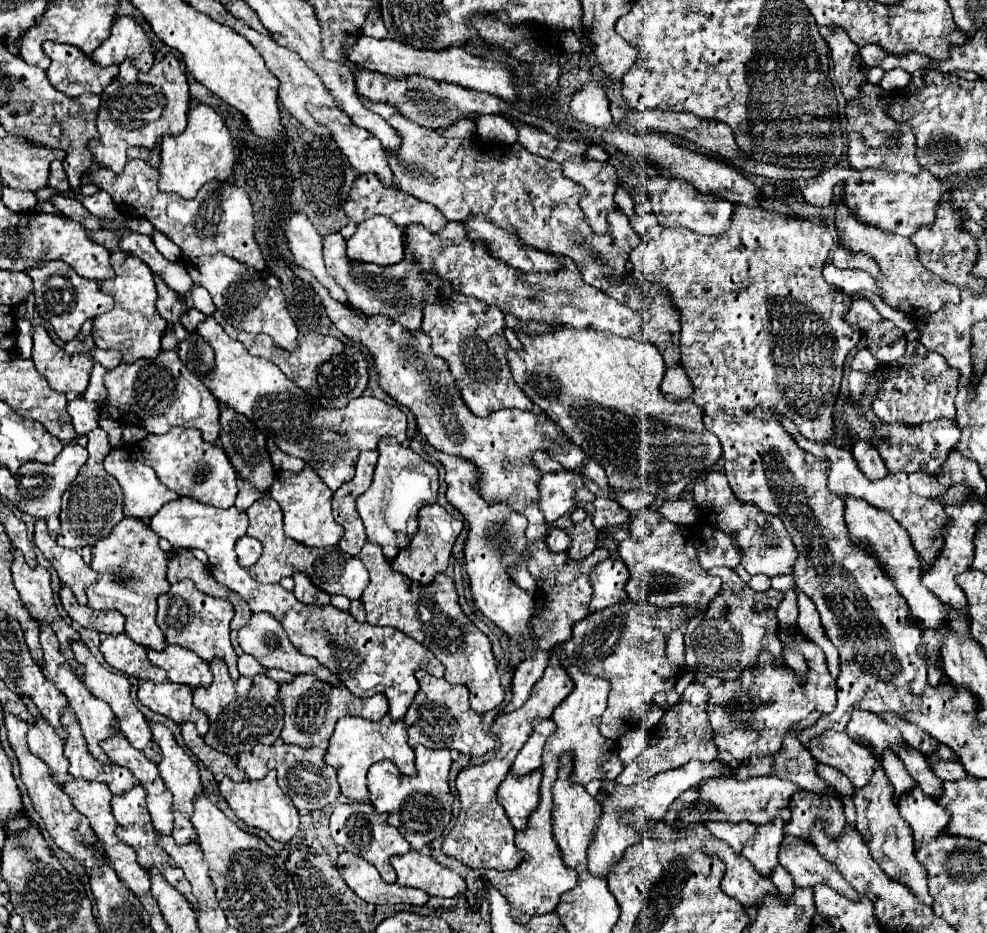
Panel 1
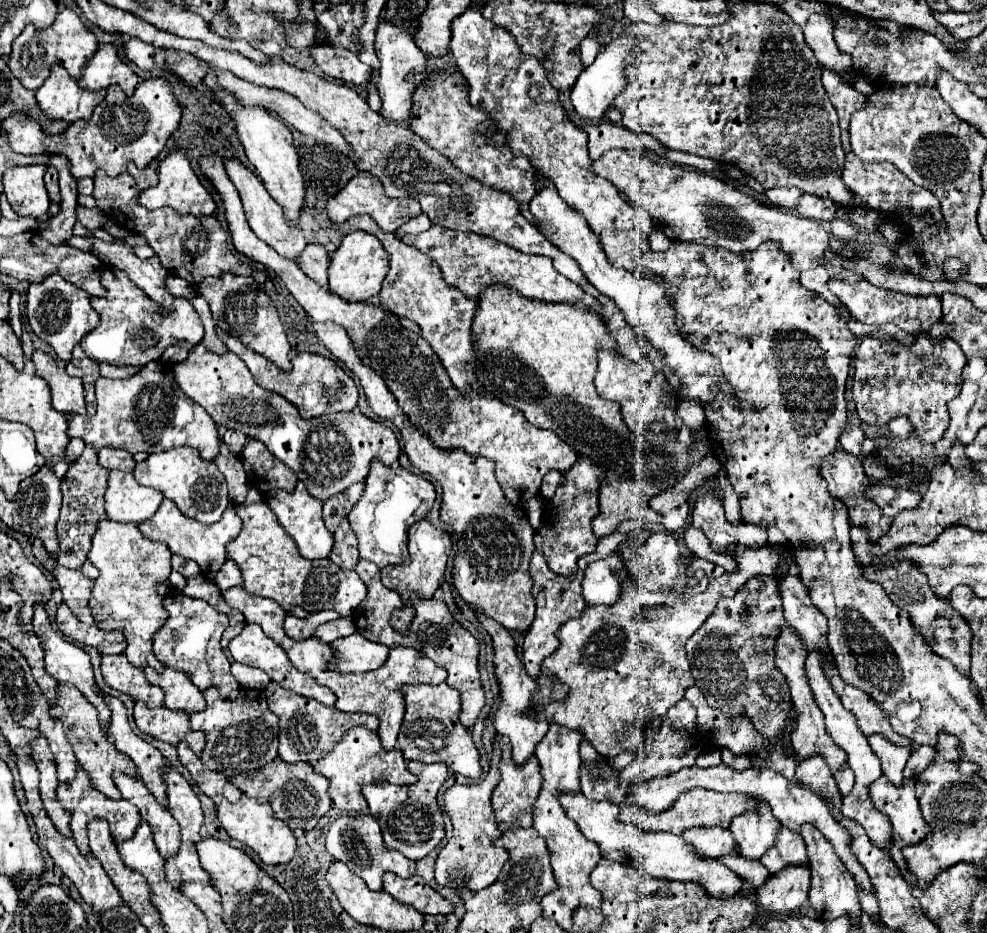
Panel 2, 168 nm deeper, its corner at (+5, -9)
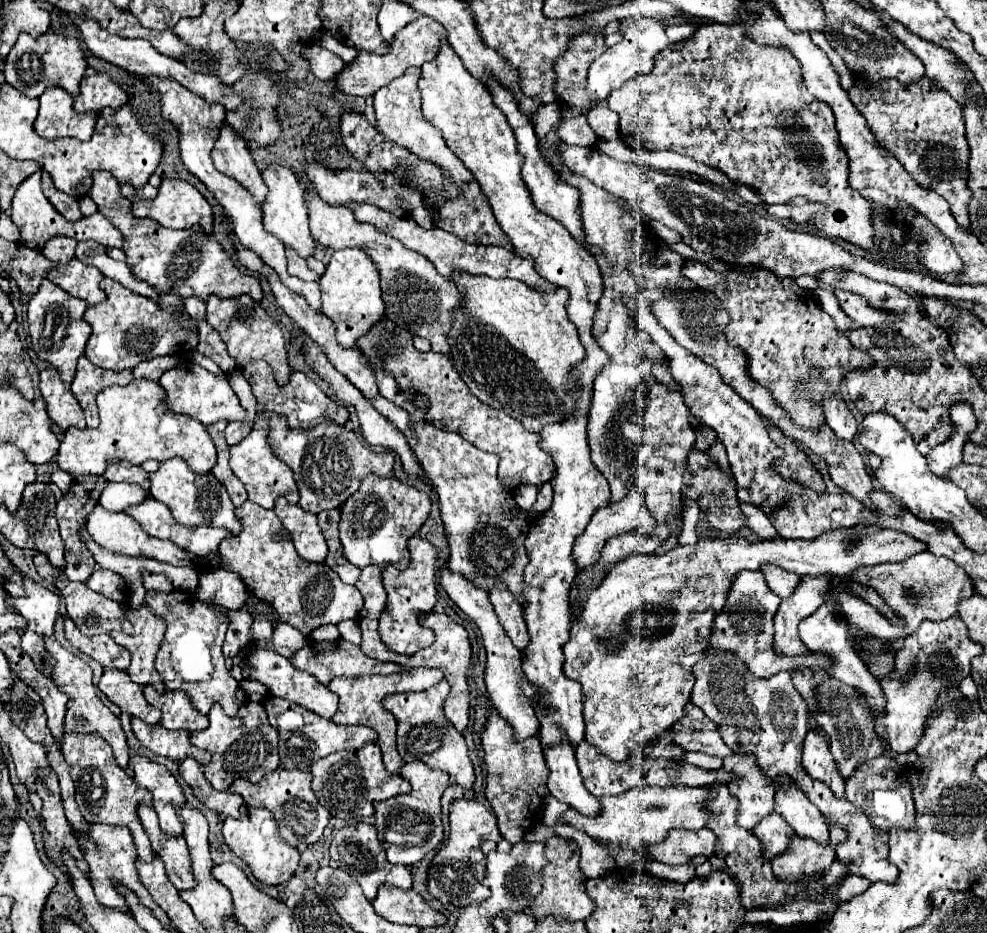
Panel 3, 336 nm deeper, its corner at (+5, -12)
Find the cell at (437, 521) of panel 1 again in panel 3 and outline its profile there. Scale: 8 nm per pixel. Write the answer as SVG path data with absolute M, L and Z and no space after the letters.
M412 536L408 540L408 550L410 550L410 566L402 572L392 566L388 566L382 576L384 576L384 588L388 592L388 602L386 608L380 616L380 638L388 646L388 650L396 654L406 654L412 656L422 648L428 648L434 642L434 632L430 628L420 626L418 616L422 612L432 612L436 604L436 592L434 592L434 564L436 564L436 548L418 536Z

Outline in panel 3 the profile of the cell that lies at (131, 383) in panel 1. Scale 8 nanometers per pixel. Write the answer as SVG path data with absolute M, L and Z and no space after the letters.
M134 380L128 386L104 388L98 394L98 406L100 406L100 426L96 430L68 428L68 432L62 438L62 444L60 444L60 450L58 450L58 456L56 456L56 464L58 464L60 470L68 472L70 476L74 476L74 478L76 476L102 476L104 470L106 470L106 462L110 458L126 460L134 466L142 466L142 462L146 462L146 460L166 462L170 458L182 458L182 460L186 460L190 470L196 472L196 474L208 474L214 468L216 448L214 448L204 424L200 424L198 420L194 420L190 416L172 414L166 408L164 392L162 392L162 386L158 382Z

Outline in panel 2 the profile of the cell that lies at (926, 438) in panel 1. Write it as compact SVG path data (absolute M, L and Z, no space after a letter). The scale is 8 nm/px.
M905 416L898 417L888 424L889 430L894 432L897 437L906 439L913 432L913 427L909 419Z

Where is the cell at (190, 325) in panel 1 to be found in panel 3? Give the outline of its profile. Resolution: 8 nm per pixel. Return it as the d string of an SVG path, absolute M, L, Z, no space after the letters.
M104 278L100 282L100 288L108 296L106 302L98 306L88 306L84 312L84 320L92 326L92 336L86 346L86 358L94 366L122 372L126 368L134 368L148 358L196 350L198 332L182 328L178 324L178 314L168 314L160 310L154 300L134 294L112 278Z

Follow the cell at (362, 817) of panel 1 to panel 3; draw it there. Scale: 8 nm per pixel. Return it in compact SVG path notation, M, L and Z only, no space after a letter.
M358 822L354 826L346 826L346 828L338 830L334 834L332 844L330 844L330 858L336 862L338 868L344 868L350 876L354 876L358 880L358 884L362 886L364 896L368 900L374 900L378 888L384 886L384 884L396 886L400 890L410 890L412 888L412 874L410 874L410 870L406 866L390 864L386 860L384 848L382 848L380 840L376 838L376 828L372 824Z

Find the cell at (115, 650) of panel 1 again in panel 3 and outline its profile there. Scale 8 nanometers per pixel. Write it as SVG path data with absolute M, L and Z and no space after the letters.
M106 670L98 682L98 688L104 692L104 696L126 710L130 716L140 718L148 724L160 722L160 712L150 706L142 696L142 686L130 680L130 676L122 670Z

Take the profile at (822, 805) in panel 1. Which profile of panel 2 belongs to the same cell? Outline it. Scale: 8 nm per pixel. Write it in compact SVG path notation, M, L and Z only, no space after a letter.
M820 755L802 759L796 767L796 777L798 777L800 787L812 789L812 793L816 793L818 797L822 797L822 799L828 797L828 801L832 801L832 805L841 806L843 797L834 783L834 777L832 777L828 765L824 763L824 759Z

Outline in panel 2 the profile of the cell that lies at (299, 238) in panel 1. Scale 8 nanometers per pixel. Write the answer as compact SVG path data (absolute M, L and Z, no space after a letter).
M226 161L224 167L226 167L226 173L228 173L230 181L234 183L234 187L240 193L240 199L242 199L242 205L244 205L244 213L246 213L246 221L248 221L250 229L256 233L256 237L260 237L264 243L268 243L276 253L284 255L286 259L298 261L300 253L308 245L300 225L292 225L284 217L284 209L280 209L280 205L270 197L270 193L266 191L264 183L260 181L260 177L254 175L250 169L246 169L240 161Z

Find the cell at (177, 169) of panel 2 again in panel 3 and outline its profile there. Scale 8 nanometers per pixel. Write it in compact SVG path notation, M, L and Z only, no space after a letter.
M162 180L158 188L158 196L154 200L138 200L132 204L132 214L136 218L152 218L164 228L192 228L202 226L206 234L212 232L212 208L206 198L184 180Z

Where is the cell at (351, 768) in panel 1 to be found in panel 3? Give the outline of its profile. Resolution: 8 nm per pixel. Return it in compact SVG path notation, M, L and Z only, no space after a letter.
M366 744L360 750L342 750L336 754L330 754L318 762L312 764L312 790L318 798L318 802L328 808L328 812L334 818L356 822L358 818L366 818L374 814L374 808L370 802L388 800L398 794L406 794L410 790L410 784L402 776L390 774L382 764L382 754L378 744Z

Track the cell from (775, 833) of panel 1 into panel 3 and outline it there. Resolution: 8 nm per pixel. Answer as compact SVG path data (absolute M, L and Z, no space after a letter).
M730 754L728 758L724 758L722 768L738 776L738 780L732 780L728 788L730 794L740 800L738 824L750 830L774 810L776 790L772 788L772 778L766 776L756 764L756 756Z

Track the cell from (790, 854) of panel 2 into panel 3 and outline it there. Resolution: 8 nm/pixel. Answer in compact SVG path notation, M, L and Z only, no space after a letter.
M776 812L768 814L760 824L756 824L756 828L752 828L752 832L764 844L764 850L766 850L768 858L774 858L776 854L784 852L790 838L794 836L792 828L788 828L786 820Z

